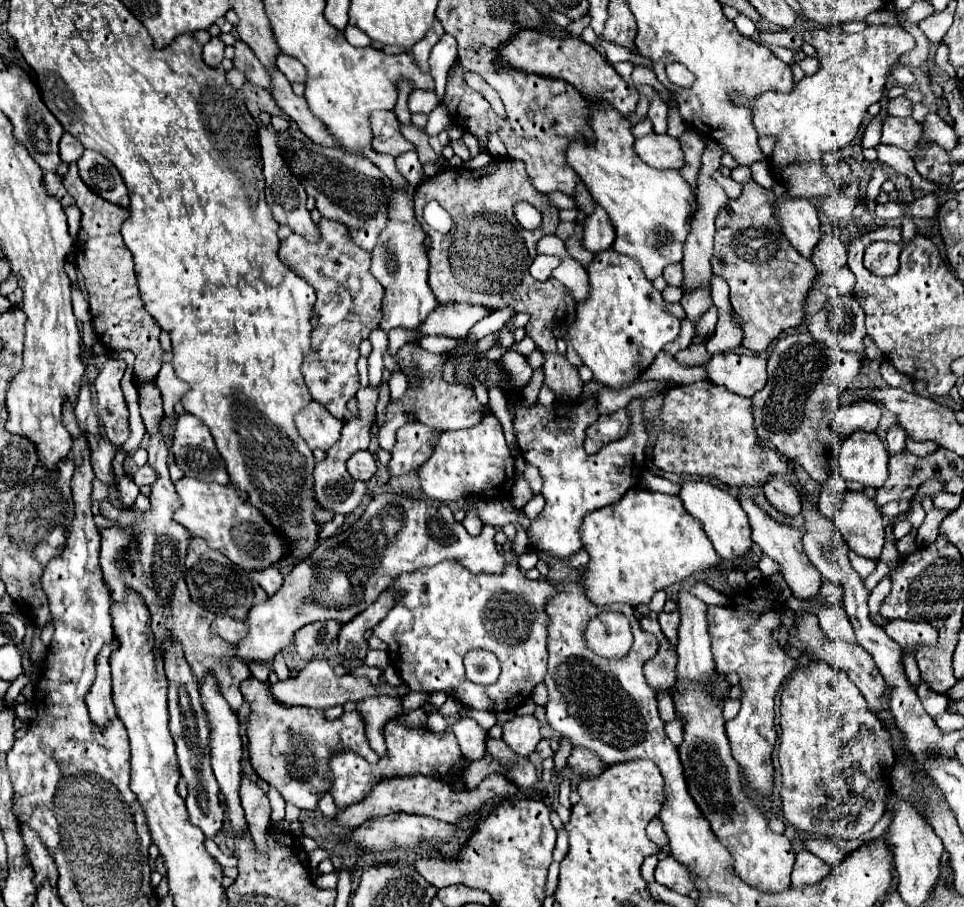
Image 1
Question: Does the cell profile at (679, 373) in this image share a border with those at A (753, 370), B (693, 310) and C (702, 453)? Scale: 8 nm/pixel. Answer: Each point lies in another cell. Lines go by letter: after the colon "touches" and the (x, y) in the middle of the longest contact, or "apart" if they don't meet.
A: touches (703, 371)
B: apart
C: touches (689, 383)

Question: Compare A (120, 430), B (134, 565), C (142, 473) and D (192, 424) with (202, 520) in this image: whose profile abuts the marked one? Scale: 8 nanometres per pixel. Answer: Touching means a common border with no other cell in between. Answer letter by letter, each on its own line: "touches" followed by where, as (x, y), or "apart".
A: apart
B: touches (177, 508)
C: apart
D: touches (206, 481)

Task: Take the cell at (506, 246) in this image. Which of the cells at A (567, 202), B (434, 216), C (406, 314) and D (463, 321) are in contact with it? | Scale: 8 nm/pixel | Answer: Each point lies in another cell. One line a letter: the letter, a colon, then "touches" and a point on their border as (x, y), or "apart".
A: touches (552, 203)
B: touches (444, 210)
C: touches (427, 277)
D: touches (468, 304)

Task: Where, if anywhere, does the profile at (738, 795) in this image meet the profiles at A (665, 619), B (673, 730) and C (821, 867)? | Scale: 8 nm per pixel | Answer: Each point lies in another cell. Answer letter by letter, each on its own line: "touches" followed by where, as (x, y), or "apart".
A: touches (678, 628)
B: touches (682, 730)
C: touches (792, 868)

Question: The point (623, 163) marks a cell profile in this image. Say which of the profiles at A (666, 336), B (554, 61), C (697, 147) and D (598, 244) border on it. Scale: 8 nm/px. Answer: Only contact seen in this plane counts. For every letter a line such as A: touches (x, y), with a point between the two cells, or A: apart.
A: touches (636, 258)
B: touches (610, 106)
C: touches (686, 179)
D: touches (610, 222)

